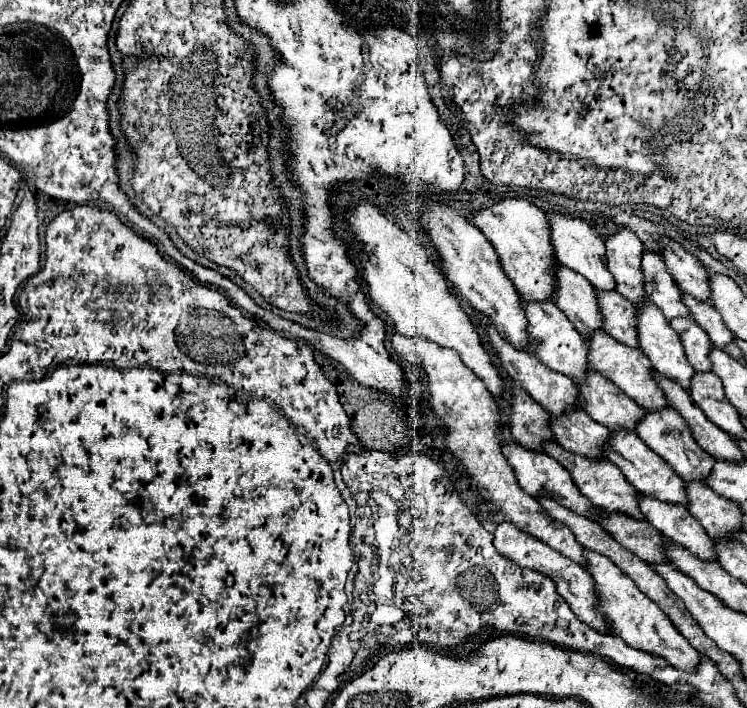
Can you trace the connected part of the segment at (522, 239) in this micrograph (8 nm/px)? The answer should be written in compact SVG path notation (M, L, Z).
M501 200L497 206L479 212L471 222L487 236L487 240L497 250L505 274L513 280L519 294L529 302L549 302L553 300L553 290L557 288L555 270L551 274L547 268L557 266L555 250L551 248L551 232L547 216L533 206L529 200Z

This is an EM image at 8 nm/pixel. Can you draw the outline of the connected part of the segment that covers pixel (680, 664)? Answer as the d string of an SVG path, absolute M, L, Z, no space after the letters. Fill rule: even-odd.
M585 550L585 556L589 560L587 568L595 580L597 594L601 596L599 598L601 600L601 612L611 622L611 634L621 636L631 648L637 648L637 650L665 658L677 670L693 672L693 668L697 668L697 664L701 662L701 656L699 656L699 652L695 652L695 648L691 644L687 644L685 636L677 632L677 628L663 614L663 610L653 600L649 600L635 586L635 582L629 576L625 576L609 558L605 558L593 550Z

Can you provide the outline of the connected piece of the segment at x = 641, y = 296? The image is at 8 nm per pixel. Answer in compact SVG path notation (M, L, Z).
M621 230L619 234L607 238L605 246L609 272L615 276L617 292L637 306L647 302L649 298L645 292L645 278L641 272L641 252L645 248L641 240L633 232Z

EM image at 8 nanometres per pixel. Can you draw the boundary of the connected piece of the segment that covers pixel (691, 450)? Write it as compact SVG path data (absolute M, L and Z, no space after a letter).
M663 408L659 412L651 412L647 410L647 416L637 424L637 436L653 450L657 452L665 462L671 464L671 468L685 480L701 480L705 482L707 476L711 474L711 468L715 464L713 456L709 456L695 440L693 434L689 430L689 426L685 424L685 420L673 410L673 408Z

